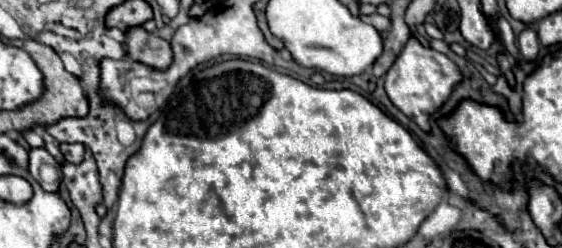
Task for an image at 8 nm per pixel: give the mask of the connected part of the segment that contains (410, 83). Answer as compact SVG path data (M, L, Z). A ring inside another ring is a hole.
M411 38L383 80L385 80L385 92L387 92L389 100L407 118L411 118L423 132L431 132L429 116L435 114L447 102L451 92L461 84L463 76L461 76L457 64L453 60L449 60L445 54L441 54L433 48L425 48L415 38Z

